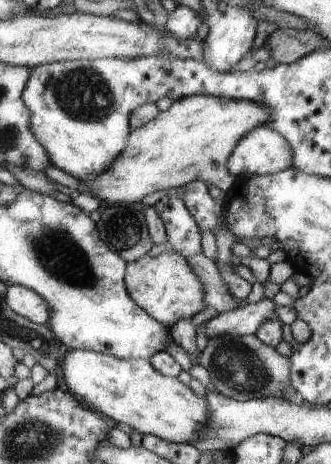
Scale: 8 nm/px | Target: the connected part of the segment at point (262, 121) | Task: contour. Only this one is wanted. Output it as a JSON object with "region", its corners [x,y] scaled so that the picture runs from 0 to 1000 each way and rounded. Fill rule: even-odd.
{"region":[[[647,205],[547,209],[523,218],[508,237],[480,241],[471,256],[402,278],[375,325],[356,334],[356,343],[344,343],[344,351],[320,369],[281,377],[278,384],[245,390],[245,394],[260,399],[260,407],[281,422],[299,425],[308,433],[402,444],[420,444],[420,435],[465,412],[550,403],[583,390],[613,390],[631,399],[650,399],[686,416],[716,386],[689,369],[689,343],[695,343],[707,317],[719,313],[719,304],[737,291],[749,291],[773,274],[804,272],[804,256],[810,256],[810,235],[755,213],[683,213],[647,209]]]}

